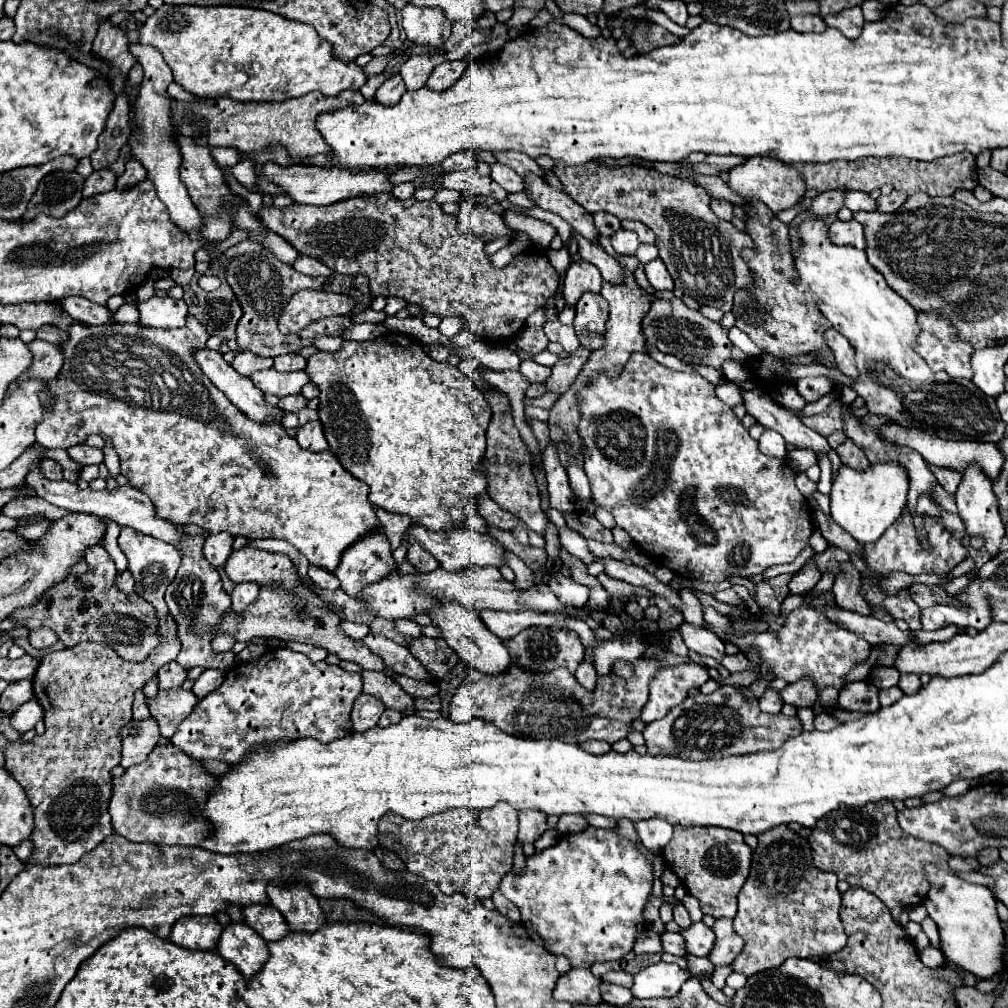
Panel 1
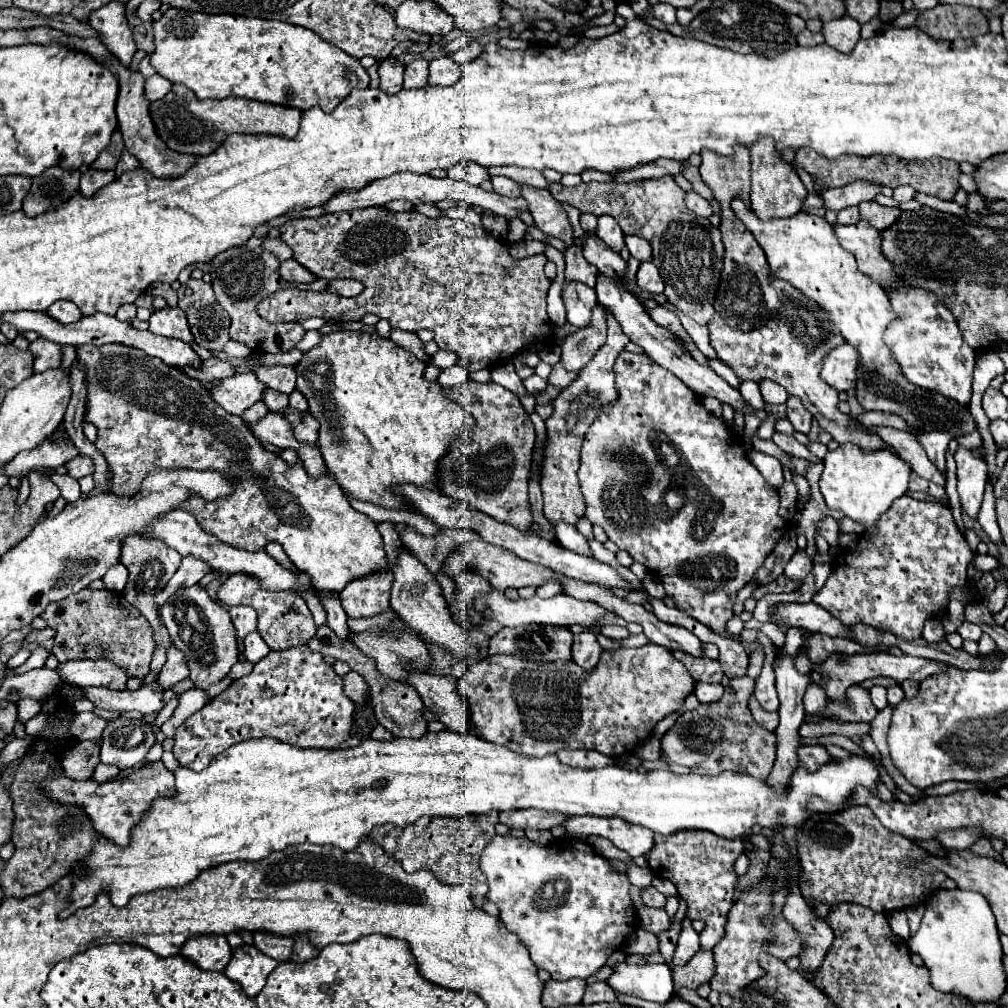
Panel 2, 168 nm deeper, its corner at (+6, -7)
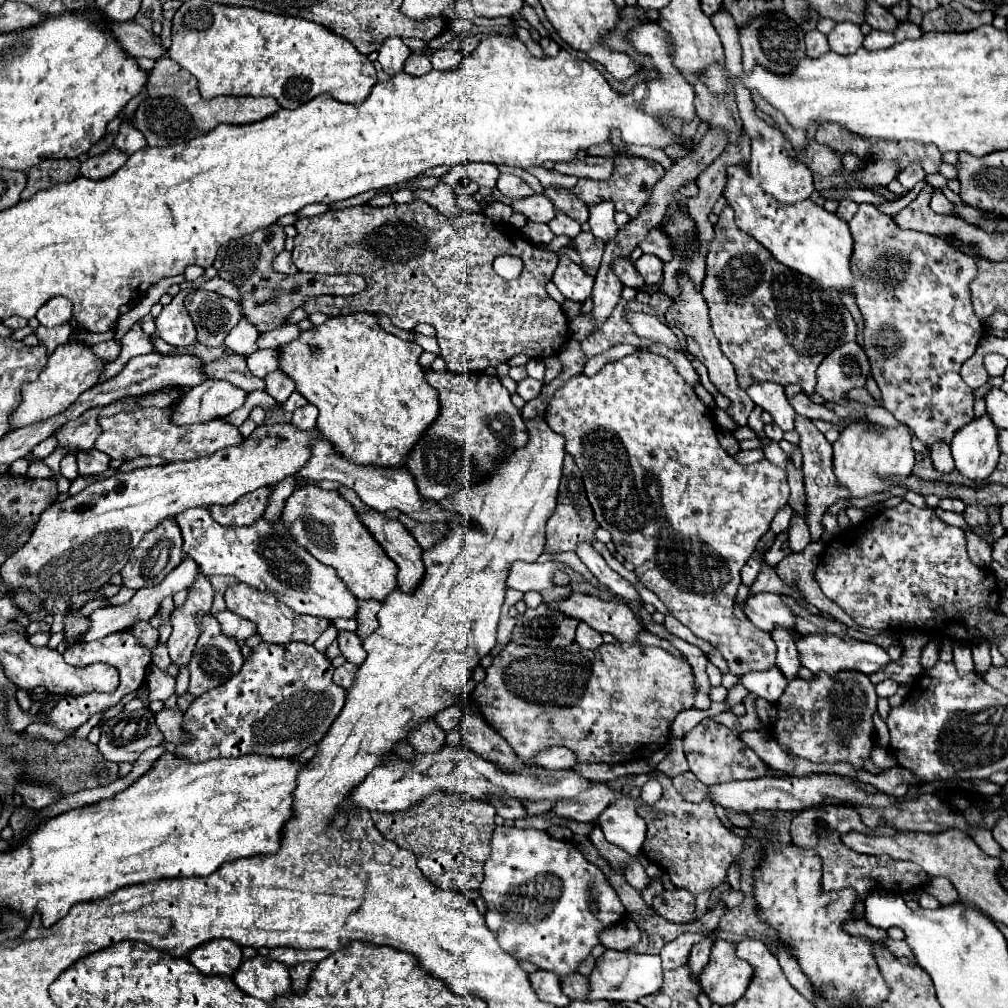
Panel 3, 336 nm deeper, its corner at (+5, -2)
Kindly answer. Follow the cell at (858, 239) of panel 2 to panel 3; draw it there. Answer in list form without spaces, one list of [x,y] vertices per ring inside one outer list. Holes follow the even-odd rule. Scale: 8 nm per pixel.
[[[862,203],[848,225],[854,237],[852,271],[856,277],[856,305],[866,321],[864,351],[882,391],[882,405],[900,423],[906,423],[926,447],[932,447],[940,439],[950,443],[954,433],[974,419],[974,395],[962,381],[960,367],[974,355],[982,337],[982,323],[972,313],[968,289],[968,283],[976,277],[976,263],[972,257],[946,245],[940,237],[900,229],[892,217],[880,213],[870,203]]]

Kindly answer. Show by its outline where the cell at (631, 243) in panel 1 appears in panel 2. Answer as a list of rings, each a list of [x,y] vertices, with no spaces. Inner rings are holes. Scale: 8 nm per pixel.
[[[611,216],[599,218],[595,236],[597,236],[599,240],[603,240],[603,242],[605,242],[609,248],[613,248],[615,252],[619,252],[619,250],[625,246],[625,242],[623,242],[625,236],[623,236],[619,224],[615,222],[615,218],[611,218]]]

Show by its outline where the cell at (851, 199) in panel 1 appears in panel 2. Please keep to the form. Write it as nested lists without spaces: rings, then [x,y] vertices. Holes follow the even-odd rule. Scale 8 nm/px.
[[[877,202],[859,204],[859,212],[861,212],[863,220],[869,220],[879,230],[885,230],[887,226],[891,226],[891,222],[895,222],[895,218],[899,218],[899,214],[901,214],[899,208],[887,208]]]

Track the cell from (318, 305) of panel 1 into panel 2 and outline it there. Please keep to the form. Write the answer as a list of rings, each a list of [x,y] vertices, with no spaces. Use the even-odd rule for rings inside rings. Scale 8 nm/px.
[[[363,208],[341,214],[325,214],[321,218],[291,220],[281,226],[281,232],[281,240],[293,250],[293,258],[311,274],[325,280],[353,278],[359,280],[365,290],[357,297],[345,298],[321,292],[305,292],[299,288],[281,288],[275,294],[263,298],[257,306],[259,316],[269,322],[301,322],[311,316],[348,322],[360,321],[368,313],[377,314],[389,320],[391,328],[405,332],[417,332],[421,328],[433,330],[439,350],[455,352],[457,364],[463,366],[467,374],[473,374],[481,368],[491,368],[493,364],[515,356],[535,342],[549,344],[555,334],[555,326],[549,322],[545,302],[547,290],[551,286],[543,272],[547,262],[545,254],[513,260],[509,256],[507,244],[491,236],[483,226],[467,226],[463,220],[427,218],[415,210],[389,212],[387,208]],[[505,268],[509,268],[511,274],[501,274]]]

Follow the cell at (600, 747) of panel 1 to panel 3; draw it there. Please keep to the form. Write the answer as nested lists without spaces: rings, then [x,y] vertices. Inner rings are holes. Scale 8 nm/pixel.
[[[550,747],[544,753],[538,753],[530,763],[544,765],[548,769],[570,769],[578,763],[578,755],[568,747]]]

